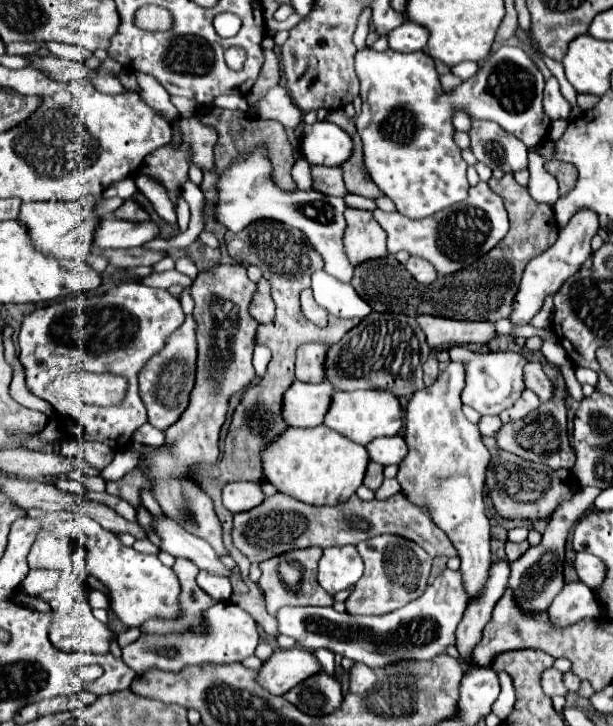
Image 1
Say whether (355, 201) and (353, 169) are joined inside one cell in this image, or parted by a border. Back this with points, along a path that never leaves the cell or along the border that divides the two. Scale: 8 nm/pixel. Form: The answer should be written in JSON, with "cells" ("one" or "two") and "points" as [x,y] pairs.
{"cells":"two","points":[[348,193],[357,194],[375,200]]}

